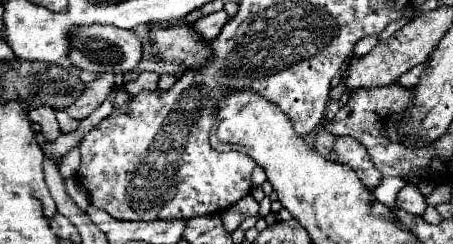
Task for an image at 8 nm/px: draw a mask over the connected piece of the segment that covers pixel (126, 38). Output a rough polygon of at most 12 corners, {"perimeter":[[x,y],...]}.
{"perimeter":[[77,31],[71,61],[93,73],[125,73],[143,57],[135,31]]}

